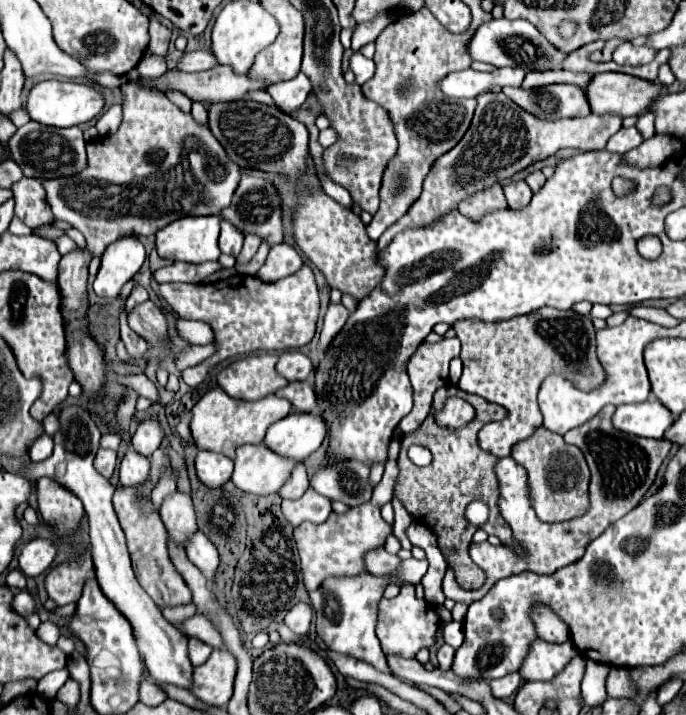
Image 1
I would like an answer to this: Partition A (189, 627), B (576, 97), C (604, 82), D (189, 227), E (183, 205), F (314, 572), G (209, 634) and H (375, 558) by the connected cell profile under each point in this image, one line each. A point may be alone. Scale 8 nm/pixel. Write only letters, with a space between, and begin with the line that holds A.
A G
B
C
D
E
F
H

